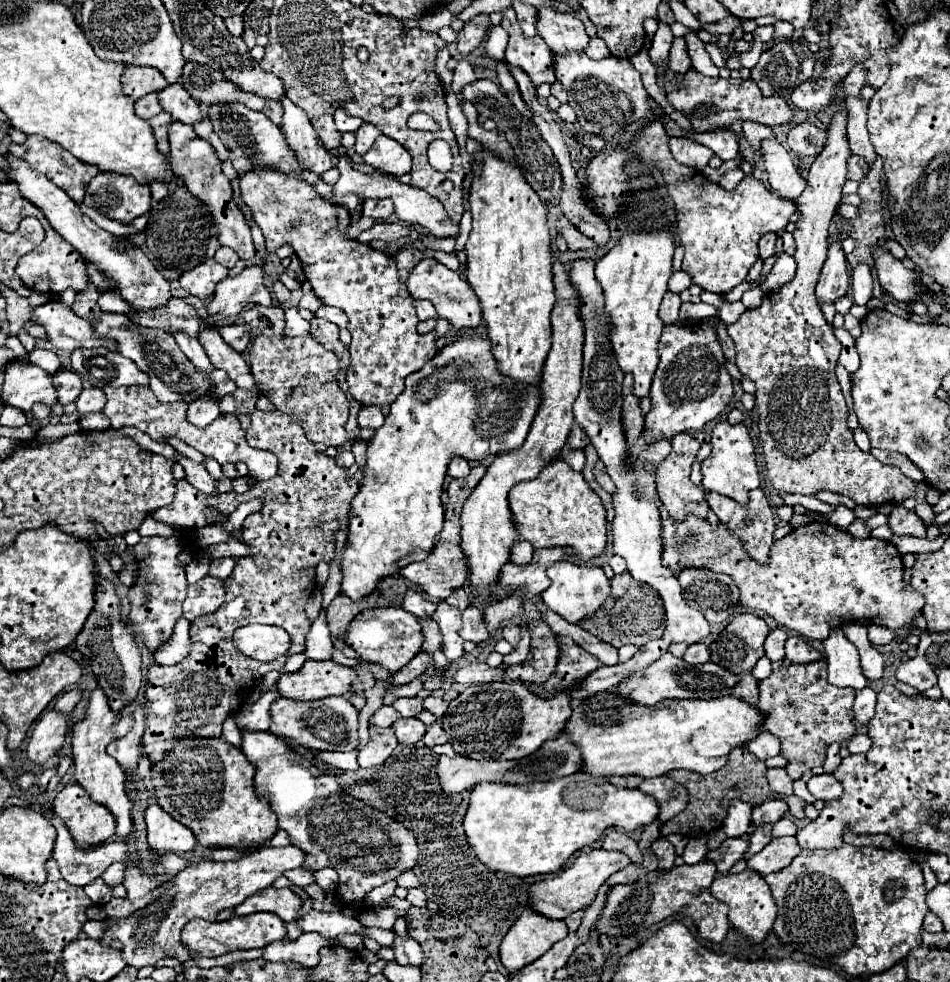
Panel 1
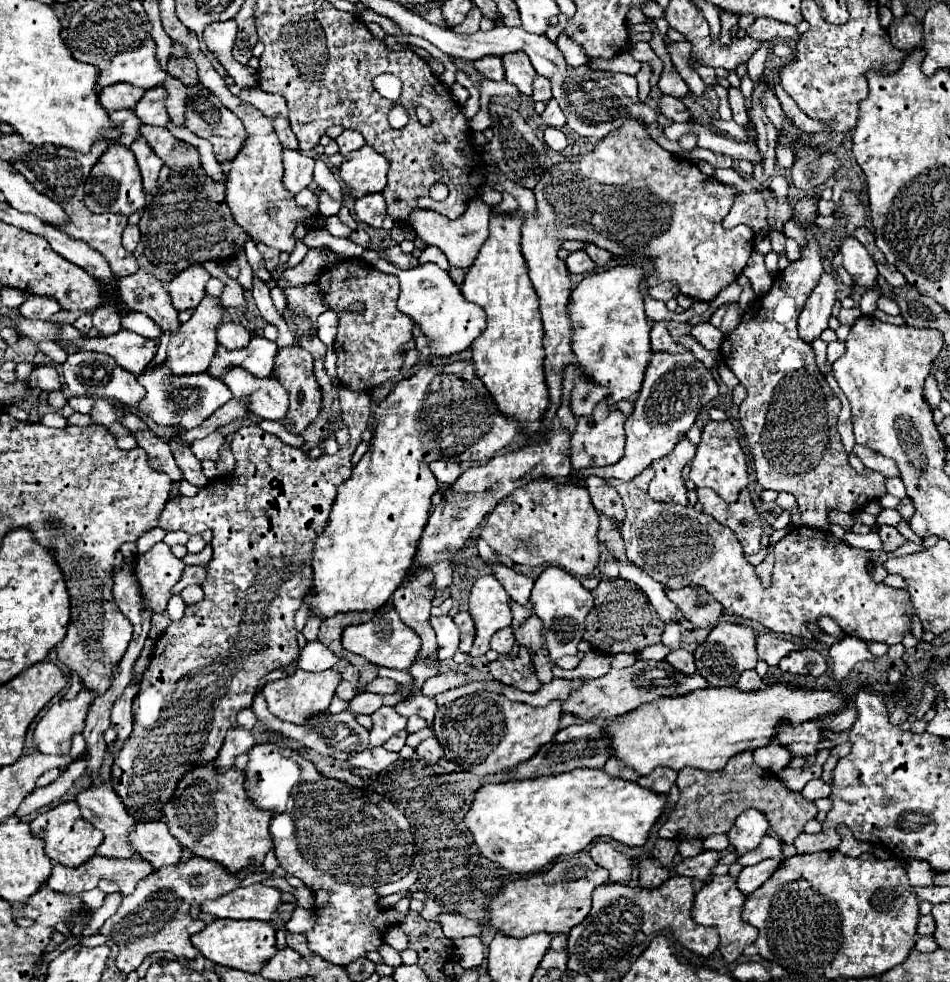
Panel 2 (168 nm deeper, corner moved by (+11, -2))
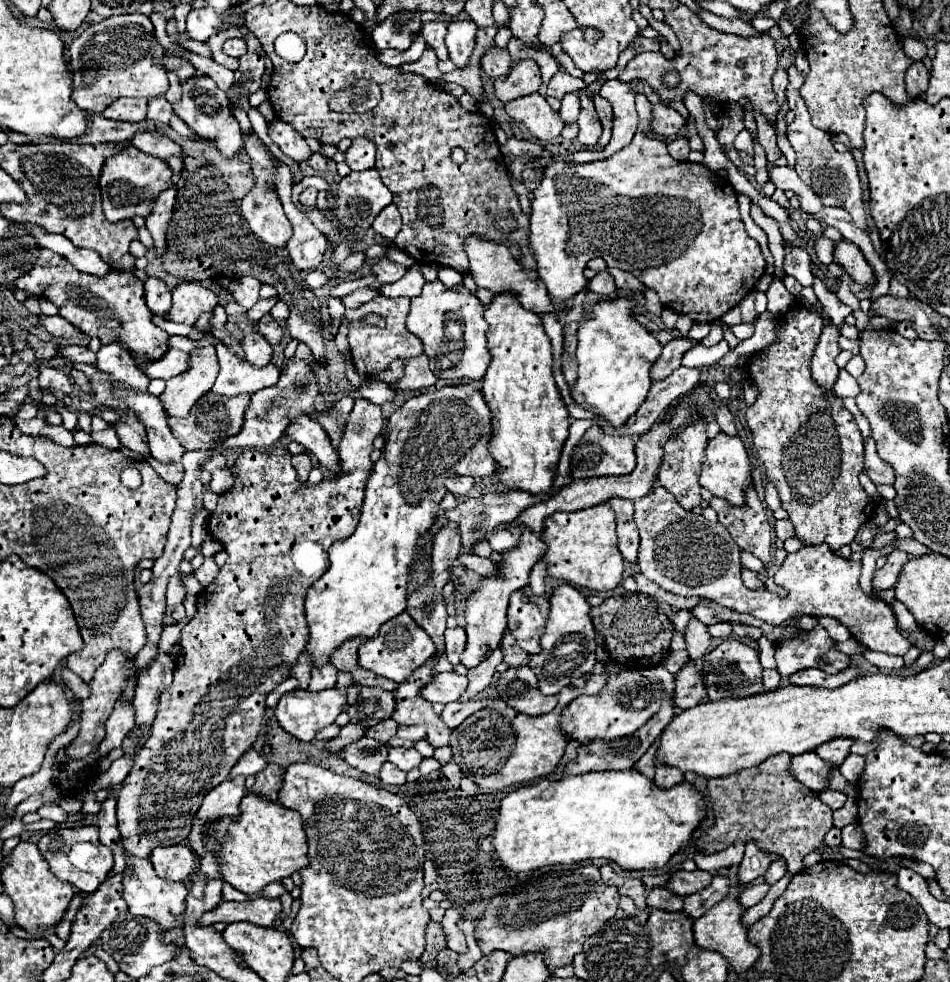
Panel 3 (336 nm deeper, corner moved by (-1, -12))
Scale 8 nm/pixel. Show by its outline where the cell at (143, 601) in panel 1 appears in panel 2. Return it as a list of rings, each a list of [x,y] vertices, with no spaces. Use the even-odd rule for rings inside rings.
[[[158,542],[146,554],[136,556],[132,572],[140,584],[140,596],[146,610],[152,614],[166,612],[172,586],[180,580],[184,566],[186,564],[178,560],[164,542]]]

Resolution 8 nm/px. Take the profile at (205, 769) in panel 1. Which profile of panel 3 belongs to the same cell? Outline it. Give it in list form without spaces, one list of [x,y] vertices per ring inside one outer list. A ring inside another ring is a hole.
[[[248,794],[240,808],[240,820],[222,818],[220,822],[214,822],[214,826],[208,826],[204,838],[206,848],[214,852],[220,862],[220,872],[226,882],[244,894],[256,894],[270,882],[280,882],[310,864],[308,840],[298,812],[268,802],[258,794]]]

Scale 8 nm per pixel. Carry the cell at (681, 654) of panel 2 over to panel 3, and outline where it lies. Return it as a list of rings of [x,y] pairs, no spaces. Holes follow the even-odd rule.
[[[686,664],[678,674],[676,674],[676,688],[674,688],[674,704],[680,710],[694,708],[706,698],[706,690],[702,686],[700,674],[694,664]]]

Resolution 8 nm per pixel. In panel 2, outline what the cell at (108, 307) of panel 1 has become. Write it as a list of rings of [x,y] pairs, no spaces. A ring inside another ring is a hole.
[[[130,310],[128,316],[126,316],[126,312],[120,314],[120,316],[124,320],[124,328],[128,328],[128,330],[136,330],[138,334],[144,334],[146,338],[160,338],[162,336],[160,328],[156,328],[154,322],[148,320],[148,316],[144,316],[144,314]]]

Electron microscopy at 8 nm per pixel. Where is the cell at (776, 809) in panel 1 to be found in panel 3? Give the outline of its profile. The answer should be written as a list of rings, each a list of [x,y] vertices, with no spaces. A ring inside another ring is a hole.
[[[748,842],[746,846],[746,854],[740,862],[740,868],[738,868],[738,884],[740,886],[746,886],[750,884],[754,878],[758,876],[764,876],[768,866],[770,866],[770,856],[756,850],[756,846],[752,846],[752,842]]]

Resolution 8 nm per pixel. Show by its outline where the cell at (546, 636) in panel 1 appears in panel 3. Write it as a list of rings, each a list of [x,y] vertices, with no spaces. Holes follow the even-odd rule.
[[[508,668],[496,682],[498,698],[526,716],[542,716],[554,710],[556,696],[544,696],[538,690],[538,680],[532,668]]]

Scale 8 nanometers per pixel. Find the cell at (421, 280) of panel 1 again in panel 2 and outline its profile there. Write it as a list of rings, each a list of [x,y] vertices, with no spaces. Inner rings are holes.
[[[380,258],[374,266],[380,268],[382,272],[398,276],[398,280],[400,280],[398,310],[408,314],[414,322],[418,322],[422,326],[422,332],[428,338],[432,356],[450,356],[450,354],[462,352],[484,330],[486,312],[478,304],[464,300],[460,288],[454,284],[454,280],[448,276],[448,272],[442,270],[440,266],[428,262],[428,264],[420,264],[420,266],[402,270],[384,258]]]

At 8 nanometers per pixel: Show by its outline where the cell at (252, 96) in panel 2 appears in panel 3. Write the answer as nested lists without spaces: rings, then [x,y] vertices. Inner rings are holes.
[[[276,120],[272,122],[272,126],[268,128],[270,138],[274,144],[280,146],[280,150],[292,158],[294,162],[306,162],[312,156],[310,146],[306,144],[306,140],[288,124],[284,124],[284,120]]]

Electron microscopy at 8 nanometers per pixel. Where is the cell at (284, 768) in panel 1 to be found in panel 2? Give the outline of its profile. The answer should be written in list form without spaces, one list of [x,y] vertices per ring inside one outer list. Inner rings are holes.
[[[256,744],[248,752],[246,792],[256,808],[274,812],[270,820],[270,836],[274,840],[274,852],[286,874],[300,878],[314,894],[314,910],[318,922],[304,936],[308,938],[310,950],[324,960],[340,966],[348,966],[352,960],[362,958],[368,950],[378,950],[384,940],[384,932],[402,922],[404,916],[390,914],[378,908],[376,888],[386,882],[396,882],[404,878],[412,864],[414,852],[414,832],[408,818],[384,796],[348,786],[340,780],[322,776],[314,764],[306,758],[290,754],[276,744]]]

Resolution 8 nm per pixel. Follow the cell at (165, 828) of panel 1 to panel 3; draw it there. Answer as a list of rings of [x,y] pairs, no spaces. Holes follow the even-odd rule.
[[[184,844],[156,848],[152,852],[150,862],[152,862],[156,874],[162,878],[168,878],[168,880],[184,880],[190,874],[194,874],[198,868],[196,854],[192,854],[192,850]]]

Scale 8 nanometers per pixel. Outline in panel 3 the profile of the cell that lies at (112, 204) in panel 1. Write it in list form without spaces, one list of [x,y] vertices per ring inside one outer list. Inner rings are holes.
[[[134,146],[120,150],[118,154],[104,160],[100,174],[100,190],[102,190],[102,206],[108,222],[120,222],[132,216],[150,216],[154,210],[154,202],[160,192],[172,186],[172,170],[170,166],[154,156],[148,156]]]

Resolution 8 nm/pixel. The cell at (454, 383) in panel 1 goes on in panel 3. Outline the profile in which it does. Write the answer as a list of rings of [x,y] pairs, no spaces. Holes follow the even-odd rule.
[[[472,384],[444,386],[440,390],[414,396],[390,416],[386,444],[378,460],[378,468],[374,464],[374,470],[366,484],[366,498],[362,506],[360,524],[356,532],[346,538],[346,542],[336,542],[328,550],[330,568],[320,580],[316,580],[308,588],[306,594],[304,614],[310,632],[306,652],[310,654],[312,666],[320,668],[328,664],[334,650],[350,638],[374,638],[384,622],[406,610],[406,584],[410,580],[410,562],[414,560],[418,542],[424,540],[438,516],[442,496],[448,492],[444,486],[444,478],[456,474],[474,478],[494,476],[496,462],[488,454],[490,436],[490,410],[482,398],[482,392],[476,390]]]

